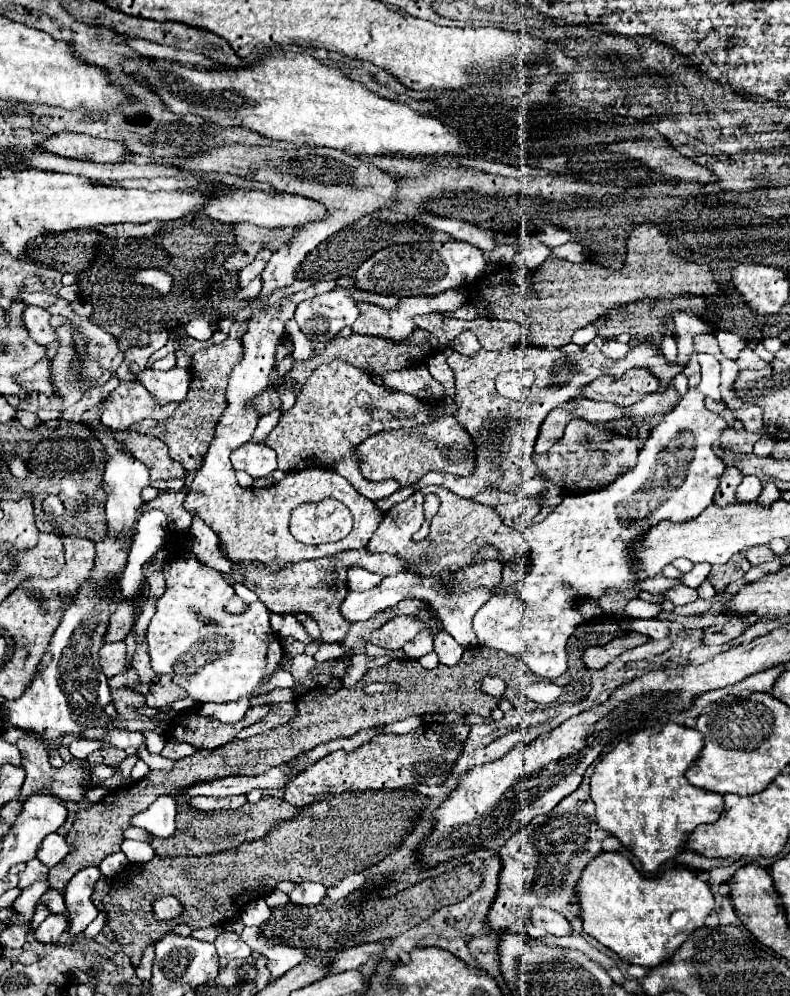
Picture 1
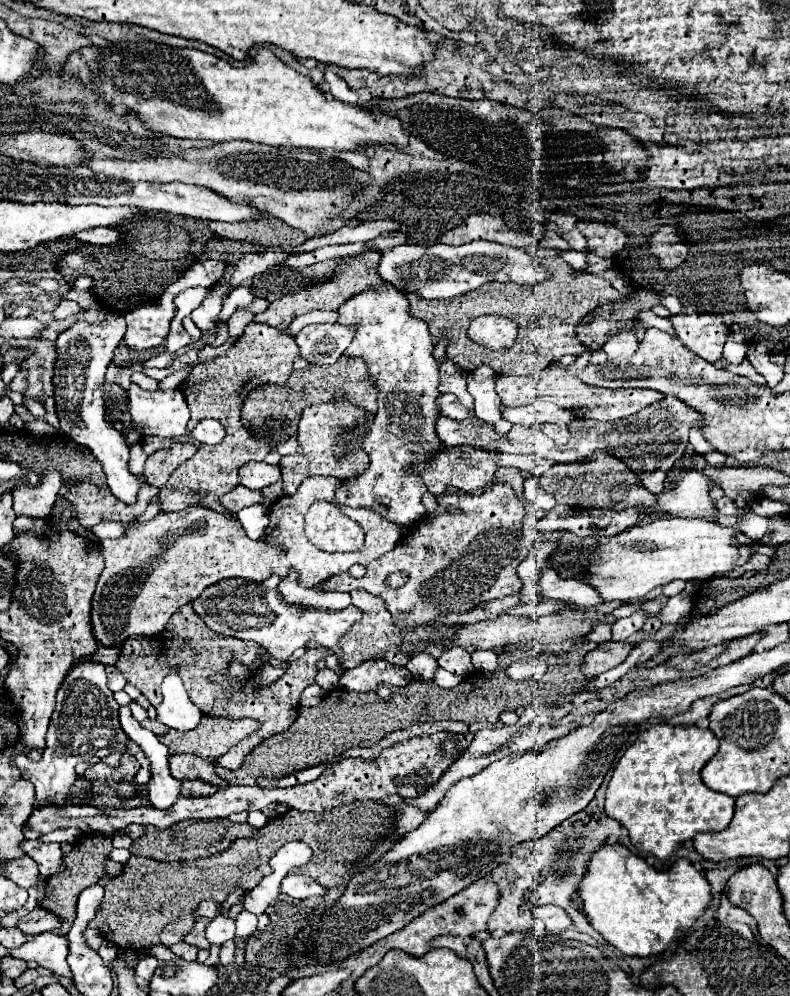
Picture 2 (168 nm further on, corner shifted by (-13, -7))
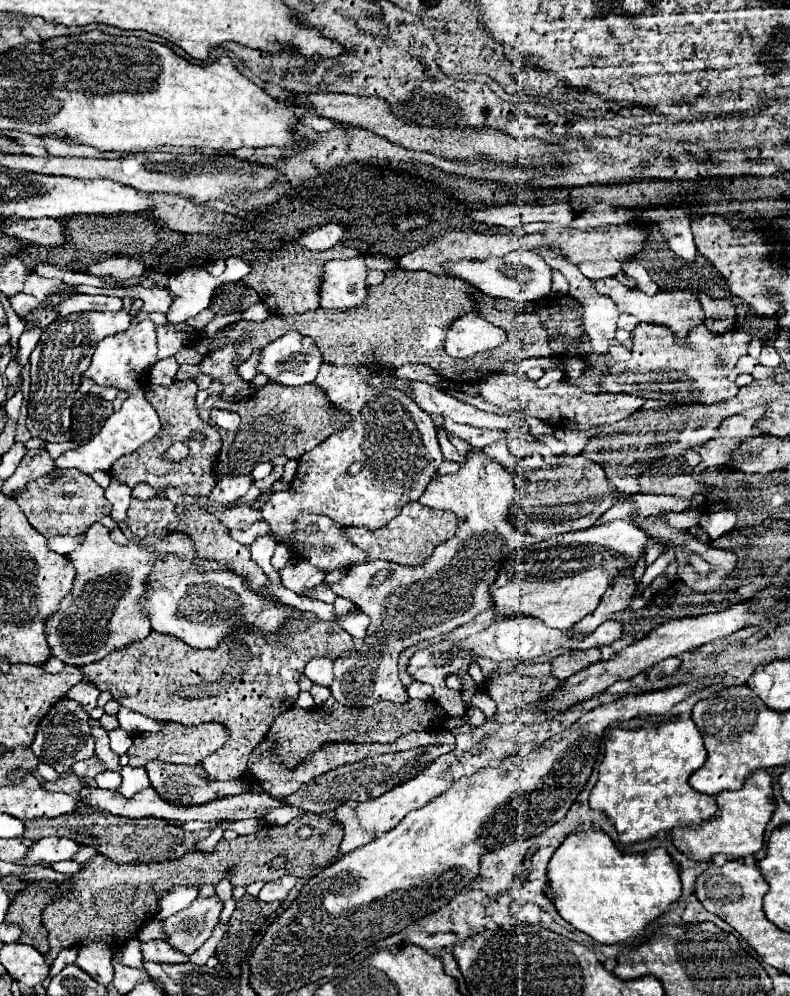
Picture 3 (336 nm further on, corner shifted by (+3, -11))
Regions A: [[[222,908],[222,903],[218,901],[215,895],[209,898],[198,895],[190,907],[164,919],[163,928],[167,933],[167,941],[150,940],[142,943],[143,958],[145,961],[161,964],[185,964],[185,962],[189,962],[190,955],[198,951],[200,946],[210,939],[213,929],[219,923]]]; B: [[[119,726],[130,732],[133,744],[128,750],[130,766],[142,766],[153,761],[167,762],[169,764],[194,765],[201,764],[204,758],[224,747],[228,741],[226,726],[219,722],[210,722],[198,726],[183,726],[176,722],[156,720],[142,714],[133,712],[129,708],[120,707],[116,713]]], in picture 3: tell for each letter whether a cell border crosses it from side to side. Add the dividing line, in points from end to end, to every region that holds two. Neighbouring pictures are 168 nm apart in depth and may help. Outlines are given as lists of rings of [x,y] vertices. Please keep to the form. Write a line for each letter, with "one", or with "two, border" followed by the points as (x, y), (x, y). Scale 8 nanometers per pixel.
A: two, border (166, 941), (178, 949), (189, 955)
B: two, border (166, 723), (161, 730), (153, 732), (140, 731), (132, 735)

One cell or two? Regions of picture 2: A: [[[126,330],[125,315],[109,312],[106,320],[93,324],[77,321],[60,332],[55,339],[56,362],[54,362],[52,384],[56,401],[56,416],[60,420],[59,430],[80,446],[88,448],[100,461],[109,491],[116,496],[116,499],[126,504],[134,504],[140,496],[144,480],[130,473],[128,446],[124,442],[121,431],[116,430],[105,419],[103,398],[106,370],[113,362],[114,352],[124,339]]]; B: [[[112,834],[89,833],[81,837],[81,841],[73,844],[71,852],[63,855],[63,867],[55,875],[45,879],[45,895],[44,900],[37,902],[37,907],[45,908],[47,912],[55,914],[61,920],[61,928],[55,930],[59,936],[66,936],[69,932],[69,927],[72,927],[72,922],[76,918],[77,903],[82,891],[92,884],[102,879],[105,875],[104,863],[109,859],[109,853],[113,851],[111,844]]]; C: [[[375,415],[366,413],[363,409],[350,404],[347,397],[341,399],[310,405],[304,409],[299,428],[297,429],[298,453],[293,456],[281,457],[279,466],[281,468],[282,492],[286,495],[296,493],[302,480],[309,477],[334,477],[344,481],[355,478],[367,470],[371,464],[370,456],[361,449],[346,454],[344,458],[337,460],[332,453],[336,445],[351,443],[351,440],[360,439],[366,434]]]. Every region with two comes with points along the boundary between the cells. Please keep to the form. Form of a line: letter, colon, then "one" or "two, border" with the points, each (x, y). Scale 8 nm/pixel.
A: one
B: one
C: one

